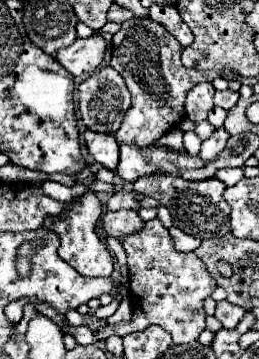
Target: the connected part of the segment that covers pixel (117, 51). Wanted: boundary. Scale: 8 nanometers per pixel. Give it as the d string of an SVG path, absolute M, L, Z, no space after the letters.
M133 17L125 21L121 29L113 35L111 67L121 73L133 97L133 105L127 111L121 129L115 133L115 139L119 143L129 143L139 147L155 143L161 135L165 135L169 129L181 123L181 119L185 117L185 107L183 107L185 97L197 83L213 81L217 77L229 81L241 79L231 69L201 71L183 67L181 45L177 43L177 39L165 27L161 27L149 17Z

